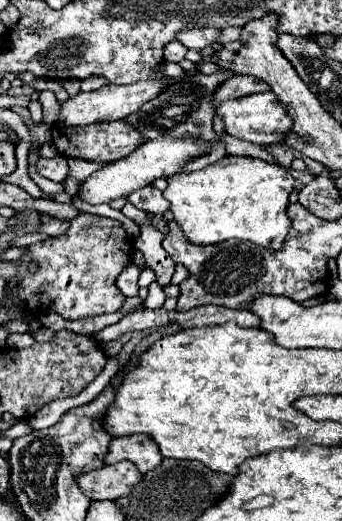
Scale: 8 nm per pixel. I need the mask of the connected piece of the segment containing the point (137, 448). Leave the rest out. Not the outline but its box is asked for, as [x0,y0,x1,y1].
[105,435,163,473]

